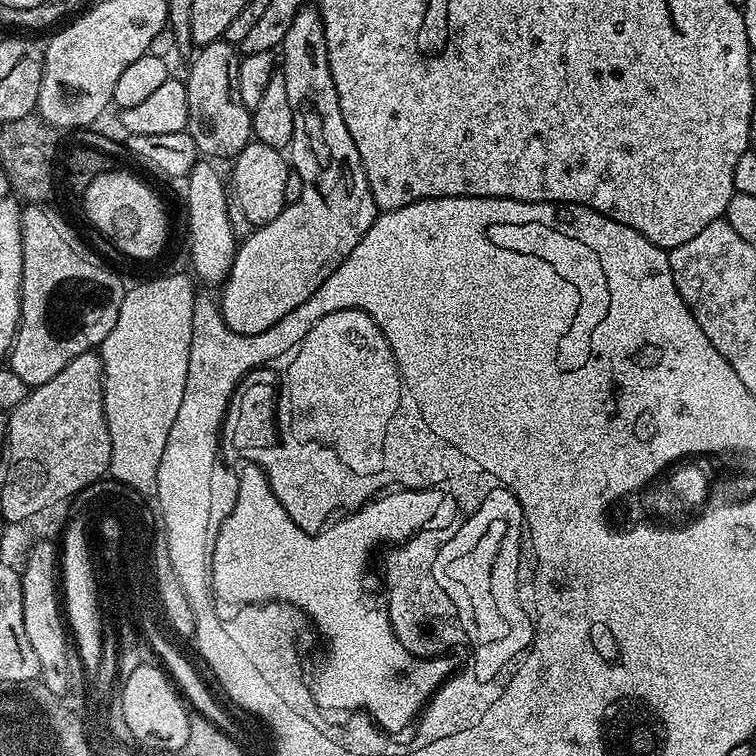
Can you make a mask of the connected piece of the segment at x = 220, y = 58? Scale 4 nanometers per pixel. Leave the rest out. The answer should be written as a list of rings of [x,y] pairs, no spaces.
[[[223,38],[201,47],[195,56],[196,61],[186,75],[190,102],[186,130],[190,138],[194,138],[194,146],[201,157],[216,162],[231,161],[253,139],[252,113],[236,93],[240,56]]]

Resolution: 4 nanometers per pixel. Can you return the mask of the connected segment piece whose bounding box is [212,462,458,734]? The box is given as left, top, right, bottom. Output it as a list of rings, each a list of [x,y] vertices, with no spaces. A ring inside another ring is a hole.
[[[245,463],[239,469],[237,478],[237,501],[234,502],[233,509],[230,514],[222,522],[221,529],[218,530],[217,542],[213,550],[212,562],[212,590],[217,601],[225,600],[228,604],[255,604],[261,606],[268,603],[286,603],[292,604],[304,613],[310,621],[311,627],[317,632],[320,631],[324,635],[324,661],[320,664],[320,669],[316,672],[316,677],[312,680],[312,700],[320,708],[329,708],[332,714],[338,714],[343,708],[363,707],[368,712],[368,719],[372,720],[377,728],[385,734],[391,732],[400,732],[404,727],[411,725],[417,719],[421,712],[426,708],[428,701],[435,694],[436,689],[443,686],[447,682],[448,677],[456,671],[457,661],[451,660],[451,655],[443,654],[435,659],[424,659],[415,656],[410,650],[406,650],[406,646],[402,646],[402,642],[398,642],[398,638],[392,629],[392,623],[388,617],[388,605],[378,593],[372,589],[372,580],[368,577],[368,559],[372,556],[372,551],[378,546],[386,546],[389,540],[400,539],[412,532],[413,528],[423,524],[436,508],[437,494],[435,493],[416,493],[415,495],[396,496],[392,500],[382,500],[379,504],[370,502],[364,504],[356,512],[344,517],[342,520],[336,521],[327,530],[321,531],[319,534],[313,534],[302,530],[290,518],[290,514],[286,514],[286,510],[282,506],[282,502],[275,497],[274,490],[268,481],[267,474],[264,473],[263,467],[259,463]]]

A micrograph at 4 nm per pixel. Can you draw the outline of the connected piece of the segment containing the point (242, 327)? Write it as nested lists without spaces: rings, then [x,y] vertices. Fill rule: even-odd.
[[[315,7],[301,8],[294,22],[290,22],[290,30],[286,30],[282,45],[282,75],[286,82],[286,95],[290,97],[290,110],[294,110],[290,164],[301,175],[304,185],[298,202],[285,206],[278,218],[269,224],[259,225],[237,247],[232,270],[219,289],[220,317],[230,330],[243,336],[270,330],[274,322],[286,318],[286,314],[302,306],[302,302],[306,302],[306,298],[310,298],[310,294],[314,294],[314,290],[318,290],[322,282],[326,282],[326,278],[330,278],[330,274],[334,274],[334,270],[346,262],[346,254],[350,254],[350,250],[362,242],[366,230],[370,230],[378,215],[376,203],[370,194],[370,182],[366,182],[366,170],[362,166],[358,146],[354,146],[354,138],[350,138],[350,130],[346,130],[342,106],[338,106],[338,90],[330,74],[324,22]]]

